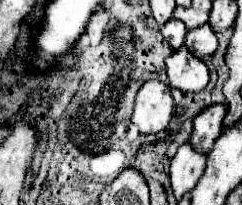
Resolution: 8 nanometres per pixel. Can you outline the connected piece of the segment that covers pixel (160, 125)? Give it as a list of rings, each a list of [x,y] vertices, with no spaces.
[[[151,79],[137,91],[131,121],[137,125],[139,133],[159,133],[169,125],[173,113],[175,103],[169,85],[159,79]]]

